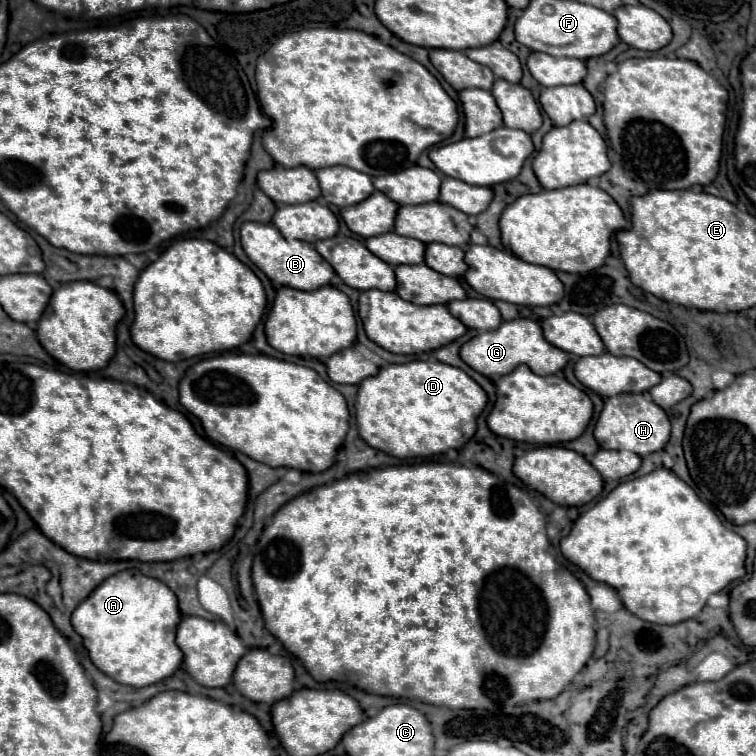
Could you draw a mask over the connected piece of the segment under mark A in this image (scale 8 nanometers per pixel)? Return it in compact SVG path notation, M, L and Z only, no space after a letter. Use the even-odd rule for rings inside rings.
M125 569L105 579L71 613L71 625L81 635L93 665L129 687L147 687L173 675L183 653L175 645L175 629L181 621L175 593L161 583L141 575L137 569Z

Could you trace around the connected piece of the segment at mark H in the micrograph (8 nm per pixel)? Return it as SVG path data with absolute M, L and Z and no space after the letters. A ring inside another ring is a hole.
M621 393L605 399L593 435L601 449L627 449L637 453L639 457L645 457L665 447L671 437L671 423L667 413L659 405L655 405L645 393Z

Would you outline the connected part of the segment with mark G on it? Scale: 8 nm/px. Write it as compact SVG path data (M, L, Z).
M531 319L503 321L499 325L499 329L479 333L473 339L469 339L467 343L463 343L459 355L471 369L475 369L477 373L481 373L489 379L507 375L517 365L527 365L535 375L553 375L553 373L561 371L569 361L569 355L565 351L561 351L545 341L541 327Z

